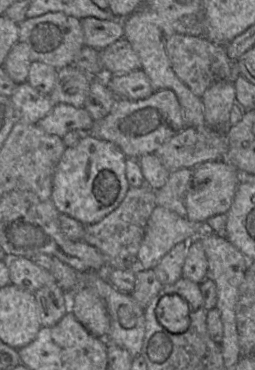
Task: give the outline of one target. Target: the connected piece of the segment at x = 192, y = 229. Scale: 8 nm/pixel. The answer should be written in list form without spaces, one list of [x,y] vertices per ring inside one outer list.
[[[162,206],[152,211],[138,249],[140,269],[153,269],[176,244],[189,242],[199,236],[206,226],[187,220]]]

